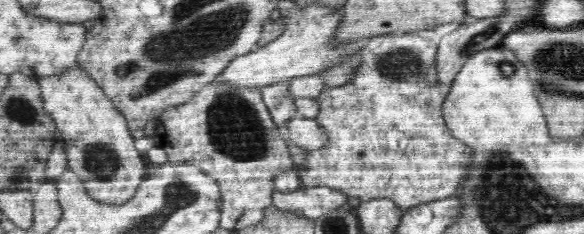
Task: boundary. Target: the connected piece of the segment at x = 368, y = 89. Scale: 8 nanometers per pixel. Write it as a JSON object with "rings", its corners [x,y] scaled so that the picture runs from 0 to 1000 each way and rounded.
{"rings":[[[716,137],[693,145],[652,145],[649,154],[634,158],[630,192],[625,201],[615,239],[618,274],[615,308],[604,329],[604,342],[596,359],[580,372],[557,380],[543,419],[541,432],[548,444],[546,483],[539,513],[546,521],[546,543],[553,547],[553,564],[560,564],[560,611],[550,624],[550,637],[533,645],[527,667],[527,718],[517,735],[515,718],[507,718],[512,739],[512,774],[515,799],[533,795],[563,795],[570,808],[591,821],[594,842],[611,842],[618,863],[627,863],[646,846],[666,846],[676,863],[676,880],[699,897],[705,885],[714,885],[721,872],[729,872],[760,842],[776,838],[783,821],[783,799],[793,782],[793,765],[801,756],[803,705],[810,697],[810,654],[807,628],[793,603],[783,603],[781,585],[774,581],[772,556],[762,530],[759,444],[767,427],[771,406],[771,368],[759,363],[752,333],[752,269],[748,269],[750,192],[741,175],[724,167]]]}

